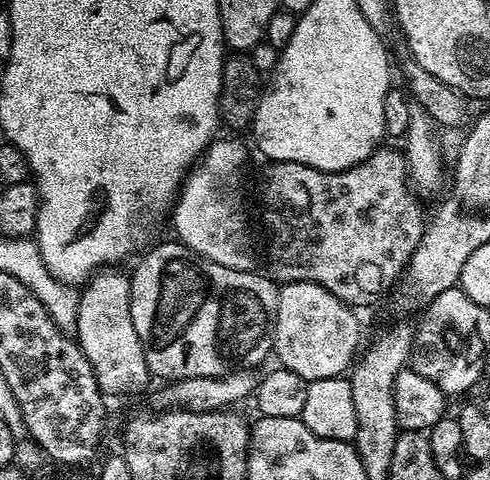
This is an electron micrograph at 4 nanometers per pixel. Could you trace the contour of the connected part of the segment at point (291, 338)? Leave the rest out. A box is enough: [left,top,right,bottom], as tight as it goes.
[271,281,362,384]

